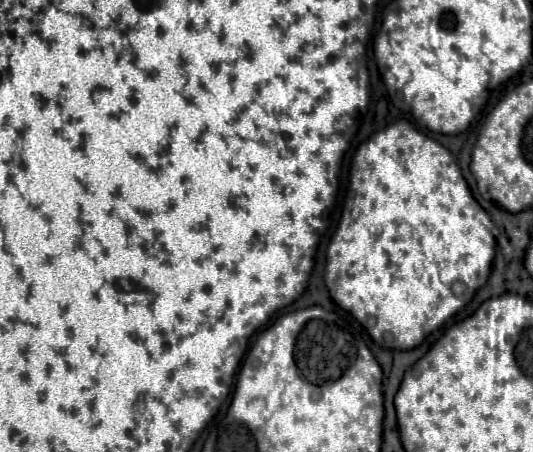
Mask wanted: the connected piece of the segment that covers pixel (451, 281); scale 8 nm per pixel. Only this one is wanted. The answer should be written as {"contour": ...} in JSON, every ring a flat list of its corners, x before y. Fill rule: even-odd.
{"contour":[[392,122,362,142,352,158,350,192,328,246,324,282,332,300,348,310,384,348,410,350,462,310,486,282,496,254,498,228,472,196,458,162,410,122]]}

